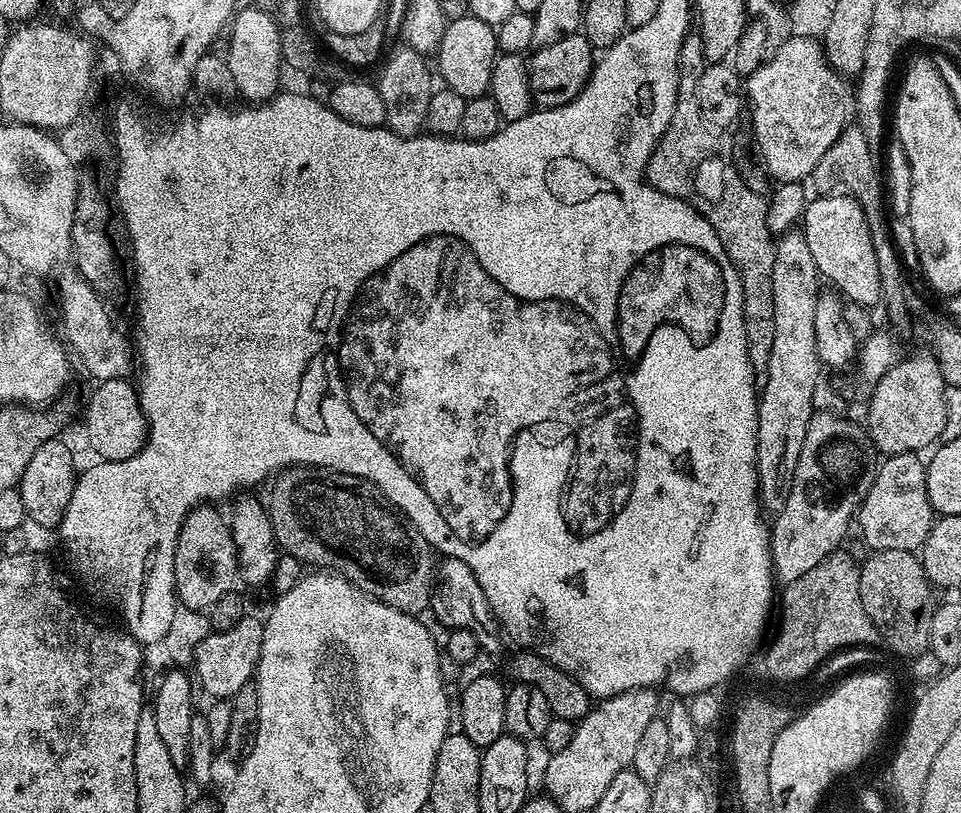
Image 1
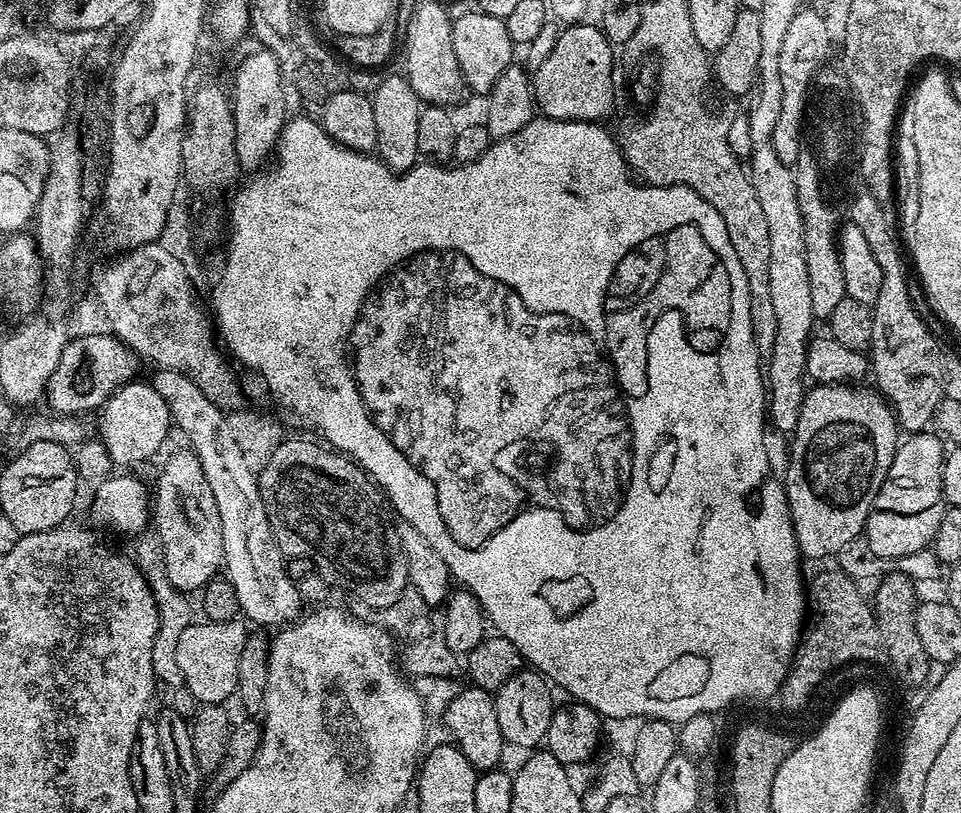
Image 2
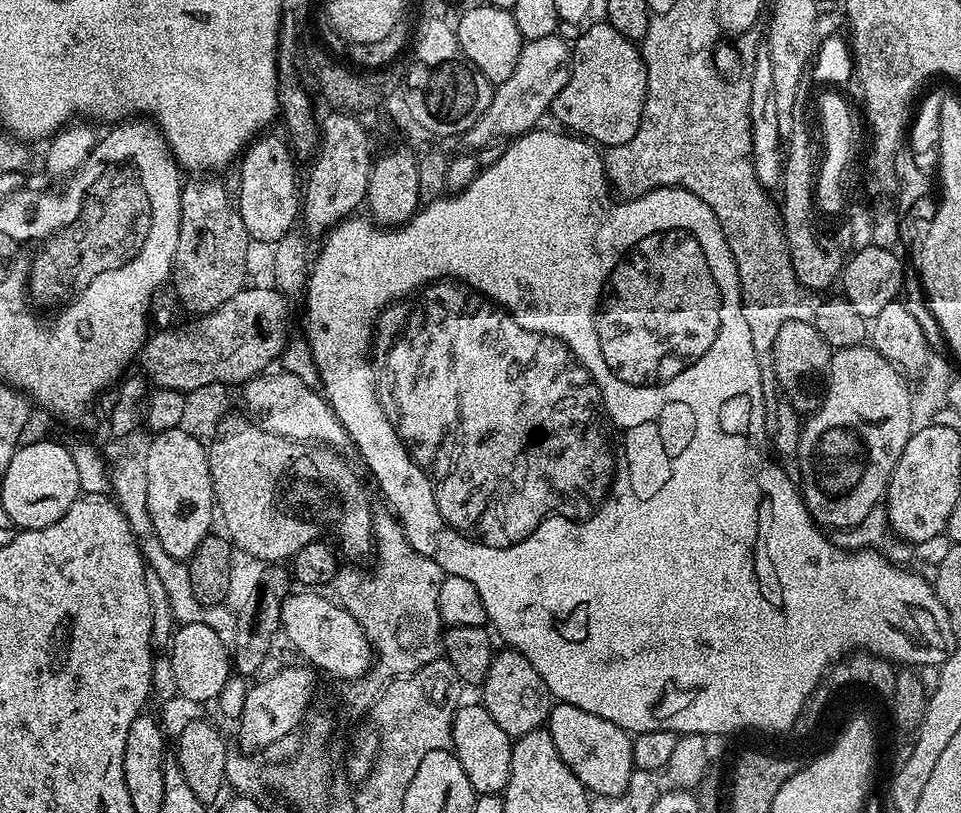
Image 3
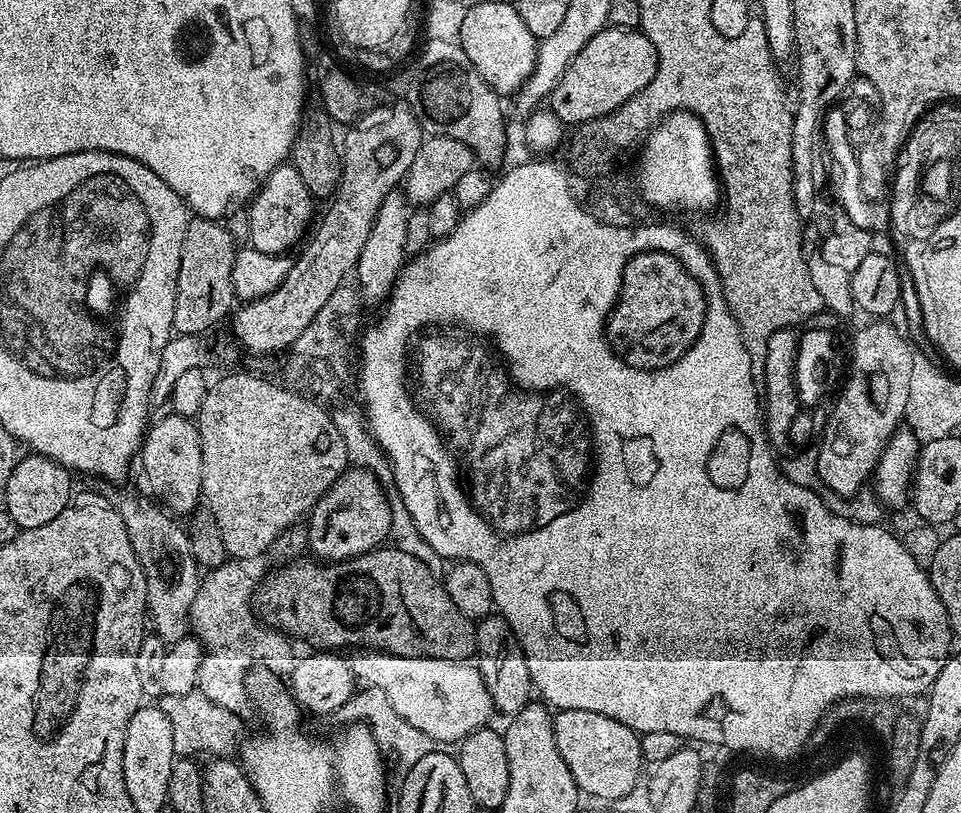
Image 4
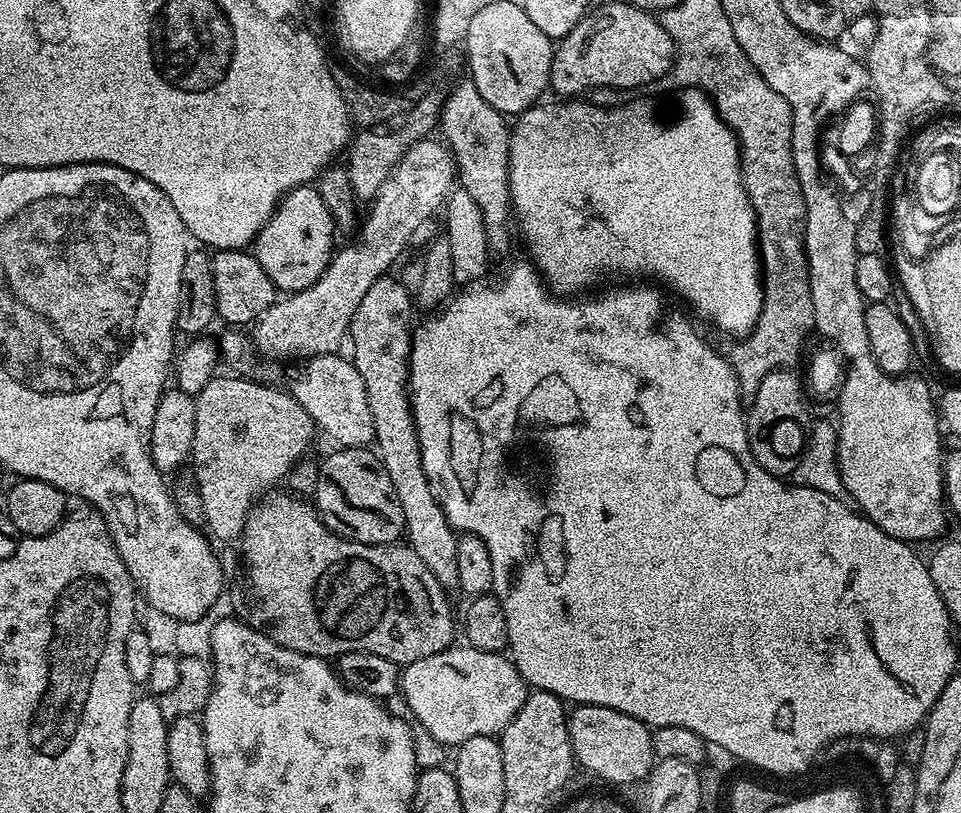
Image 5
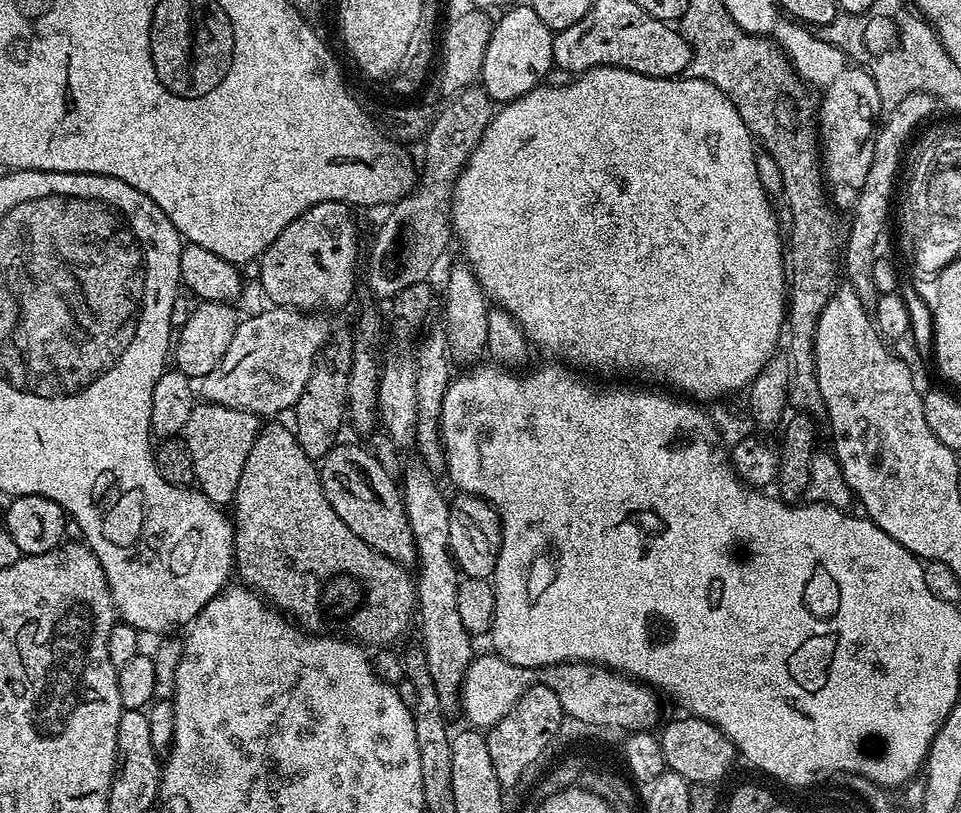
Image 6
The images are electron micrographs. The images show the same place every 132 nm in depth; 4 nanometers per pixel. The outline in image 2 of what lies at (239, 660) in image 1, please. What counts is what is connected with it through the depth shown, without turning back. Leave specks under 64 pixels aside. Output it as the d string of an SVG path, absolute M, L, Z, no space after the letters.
M239 619L230 621L193 622L182 630L178 638L178 667L182 669L184 687L194 694L197 705L224 704L236 696L238 686L238 658L242 646L246 646L249 629L239 624Z

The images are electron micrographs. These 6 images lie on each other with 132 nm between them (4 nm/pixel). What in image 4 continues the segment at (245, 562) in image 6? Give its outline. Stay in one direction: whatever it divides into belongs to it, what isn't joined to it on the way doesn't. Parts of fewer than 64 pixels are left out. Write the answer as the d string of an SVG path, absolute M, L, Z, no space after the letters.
M379 546L370 552L362 553L358 557L336 563L317 562L312 558L299 558L291 561L287 566L280 566L277 572L272 572L264 581L255 585L254 611L255 615L269 628L279 629L297 641L305 640L316 650L349 650L372 649L376 652L389 652L390 655L400 655L406 658L425 656L434 659L452 659L467 661L476 655L476 625L474 621L462 614L454 602L450 602L450 594L446 594L443 583L438 579L437 573L432 572L426 565L414 558L414 554L406 554L401 548L395 546Z

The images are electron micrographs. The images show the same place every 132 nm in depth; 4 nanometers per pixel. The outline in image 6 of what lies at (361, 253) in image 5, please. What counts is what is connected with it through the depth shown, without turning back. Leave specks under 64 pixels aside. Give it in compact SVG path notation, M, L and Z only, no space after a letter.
M268 306L265 312L252 316L249 320L241 319L236 325L234 339L230 341L229 348L210 374L202 378L200 392L205 401L210 404L230 406L234 410L246 410L261 418L272 418L275 412L284 412L295 409L299 396L302 394L310 378L311 370L316 364L320 349L328 343L328 320L324 314L309 314L299 308L285 308L283 306Z

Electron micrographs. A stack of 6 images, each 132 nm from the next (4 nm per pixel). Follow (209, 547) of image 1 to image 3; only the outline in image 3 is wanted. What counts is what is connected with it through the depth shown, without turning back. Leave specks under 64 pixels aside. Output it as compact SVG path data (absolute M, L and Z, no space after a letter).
M171 428L155 433L143 453L146 466L146 490L148 491L148 512L152 523L151 535L162 544L166 554L180 561L187 561L197 550L203 539L213 531L214 497L212 475L208 465L208 448L198 438L191 437L181 428Z

